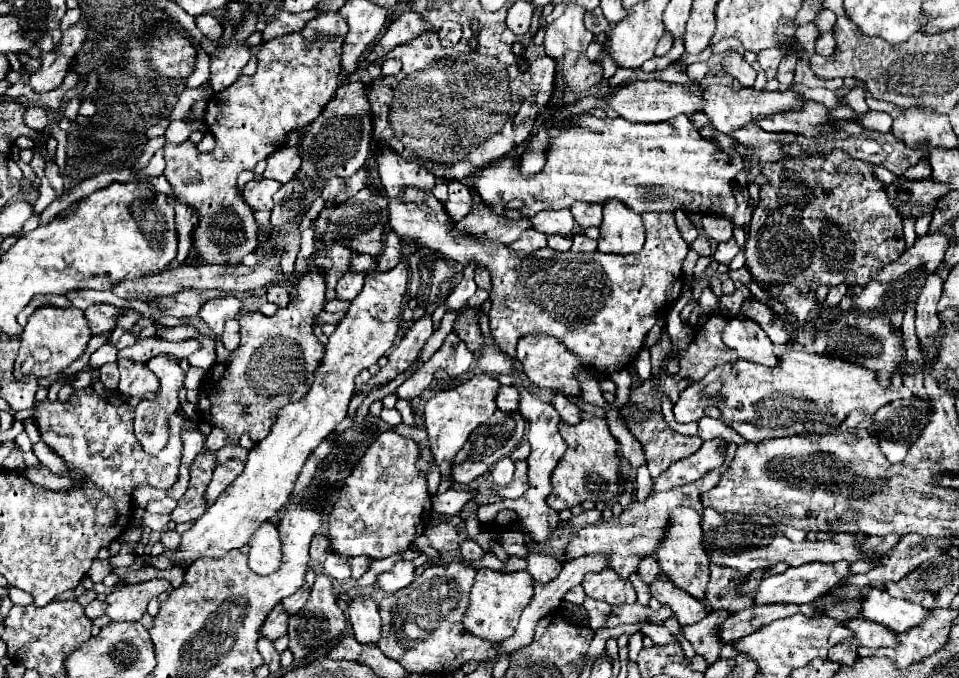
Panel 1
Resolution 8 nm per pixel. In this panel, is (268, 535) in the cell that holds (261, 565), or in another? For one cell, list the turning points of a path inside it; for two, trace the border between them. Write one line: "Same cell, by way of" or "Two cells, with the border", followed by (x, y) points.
Same cell, by way of (259, 550)

